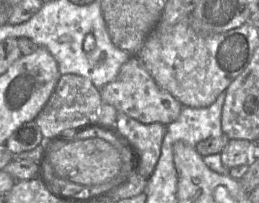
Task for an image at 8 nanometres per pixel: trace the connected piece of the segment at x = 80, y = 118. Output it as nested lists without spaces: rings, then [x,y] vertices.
[[[61,75],[49,100],[35,118],[44,139],[55,134],[84,127],[99,121],[99,110],[102,101],[100,89],[90,79],[76,75]]]

